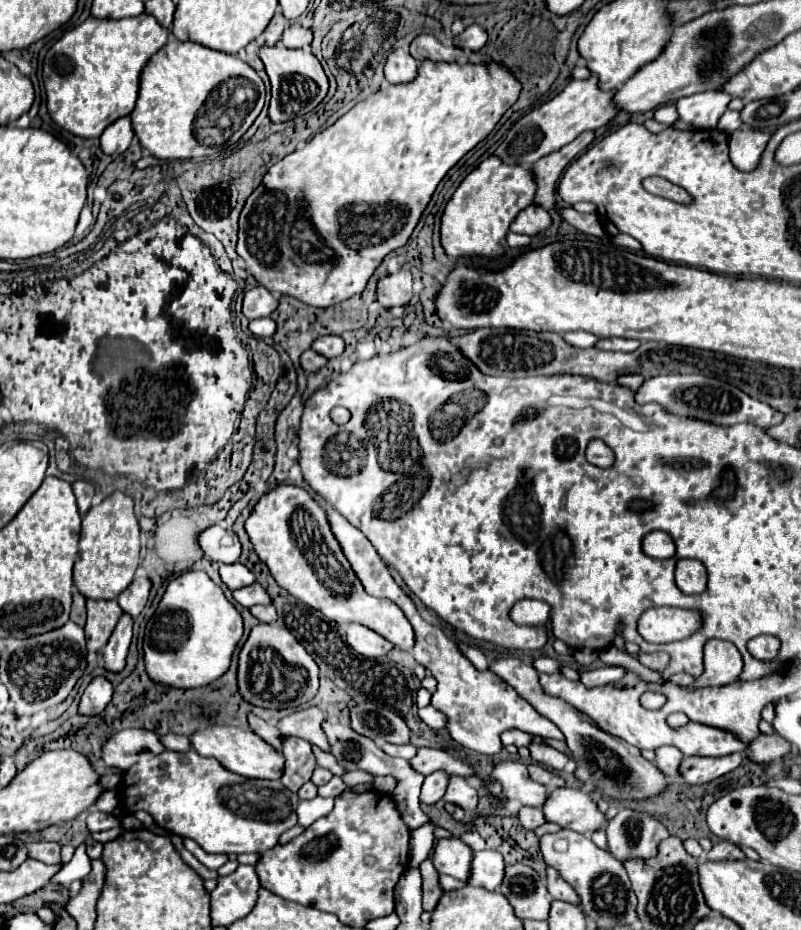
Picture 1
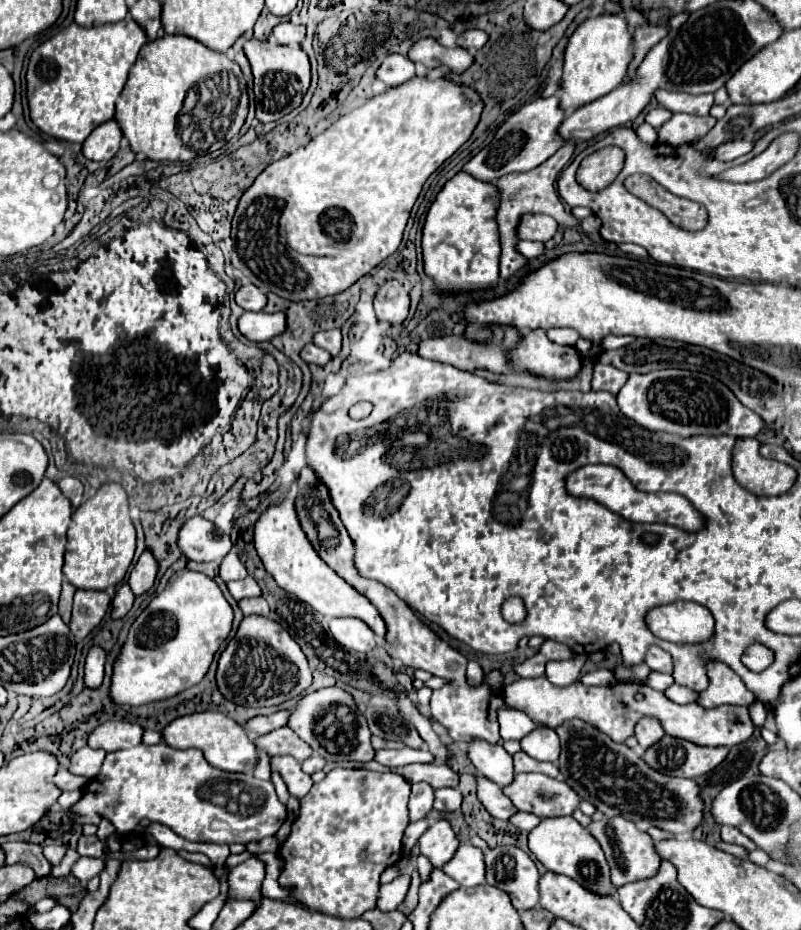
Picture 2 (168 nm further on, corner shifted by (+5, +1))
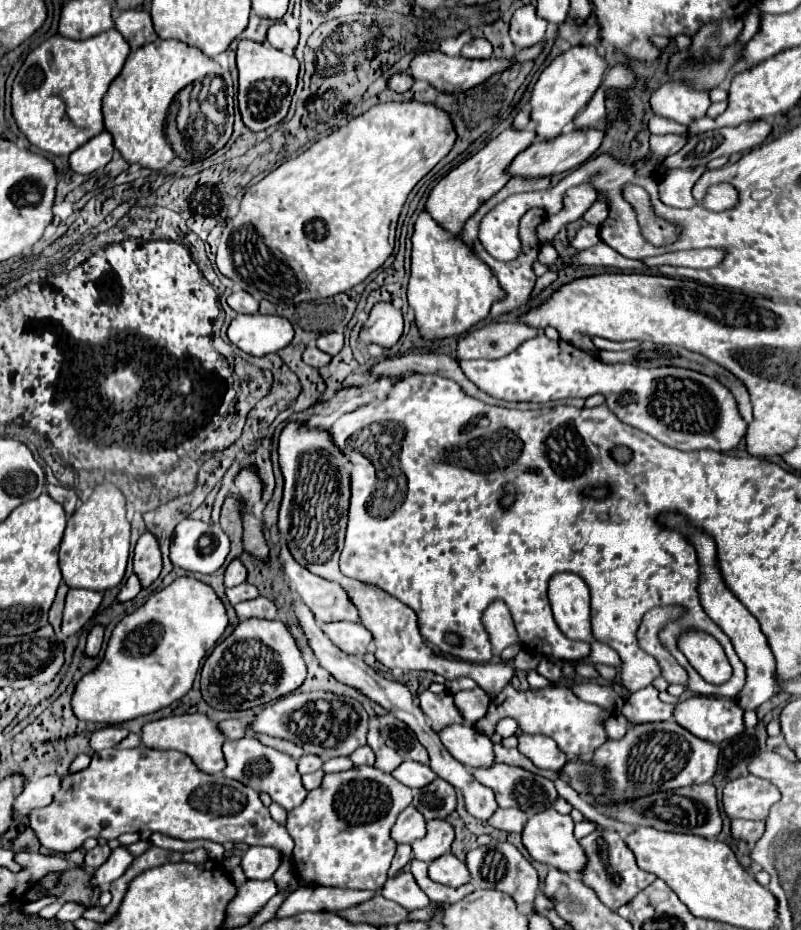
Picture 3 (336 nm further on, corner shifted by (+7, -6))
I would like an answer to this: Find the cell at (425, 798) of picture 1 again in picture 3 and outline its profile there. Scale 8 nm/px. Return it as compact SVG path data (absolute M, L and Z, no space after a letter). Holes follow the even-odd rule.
M407 806L397 816L397 822L395 822L395 828L391 830L391 836L395 836L397 844L401 844L401 842L411 844L413 840L425 836L425 824L427 824L427 820L423 818L423 814L415 806Z

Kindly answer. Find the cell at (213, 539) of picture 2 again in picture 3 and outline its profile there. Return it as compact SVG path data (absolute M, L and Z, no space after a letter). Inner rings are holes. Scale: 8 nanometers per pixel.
M185 518L177 524L171 540L171 562L187 572L211 574L229 554L227 534L203 520Z

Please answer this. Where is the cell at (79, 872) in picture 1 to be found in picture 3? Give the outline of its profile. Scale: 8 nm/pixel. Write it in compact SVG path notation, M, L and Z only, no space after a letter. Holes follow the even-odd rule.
M117 846L113 852L111 852L111 856L107 858L107 862L99 868L99 870L93 870L93 882L97 884L97 886L101 886L101 884L109 884L109 882L113 882L115 878L119 878L125 870L127 870L127 866L131 864L131 860L133 860L133 856L123 848L123 846Z

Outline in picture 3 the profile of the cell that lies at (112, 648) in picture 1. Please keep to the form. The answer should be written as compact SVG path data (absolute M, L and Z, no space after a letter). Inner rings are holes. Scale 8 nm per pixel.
M131 574L129 580L125 582L125 586L121 588L121 592L119 592L119 596L117 596L117 602L129 602L129 600L133 600L133 598L139 594L139 590L141 590L139 578L137 578L135 574Z

